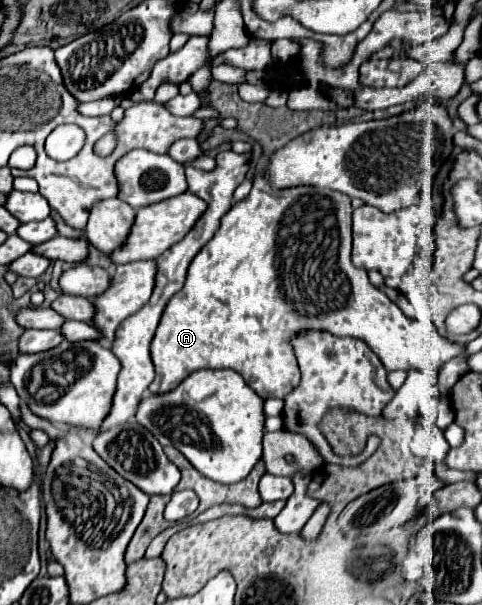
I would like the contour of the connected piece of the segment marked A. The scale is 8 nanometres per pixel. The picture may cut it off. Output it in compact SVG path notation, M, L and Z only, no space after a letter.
M260 170L256 174L256 178L252 180L252 190L250 194L242 200L242 202L236 202L222 218L220 218L220 228L216 230L216 234L206 242L206 246L194 256L190 268L188 268L188 276L186 276L186 282L184 282L184 288L180 292L174 294L174 298L170 298L170 302L166 304L164 308L164 314L160 318L160 324L158 324L158 330L156 330L156 336L152 340L152 348L150 348L150 354L152 354L152 362L156 366L156 378L154 382L150 384L150 392L166 392L166 390L172 390L172 386L176 386L178 382L182 382L182 378L186 378L190 372L194 370L200 370L200 368L212 368L212 370L224 370L224 368L232 368L236 370L244 380L246 384L260 396L260 398L282 398L286 392L294 390L294 386L298 384L298 366L296 366L296 358L290 350L290 336L296 332L296 330L326 330L330 334L336 334L336 336L354 336L354 338L360 338L364 340L372 350L374 354L382 360L384 368L390 372L390 370L410 370L410 368L418 368L418 370L434 370L438 372L440 366L458 356L464 346L458 346L458 344L452 344L448 342L446 338L438 336L432 320L430 322L416 322L416 320L408 320L402 310L388 300L388 296L380 290L376 290L370 280L368 280L368 274L366 270L358 270L352 260L350 260L350 248L352 248L352 234L350 234L350 214L352 214L352 206L350 206L350 196L342 194L342 192L332 192L332 190L318 190L314 186L294 186L294 188L284 188L284 190L278 190L270 184L268 176L264 174L264 170Z

